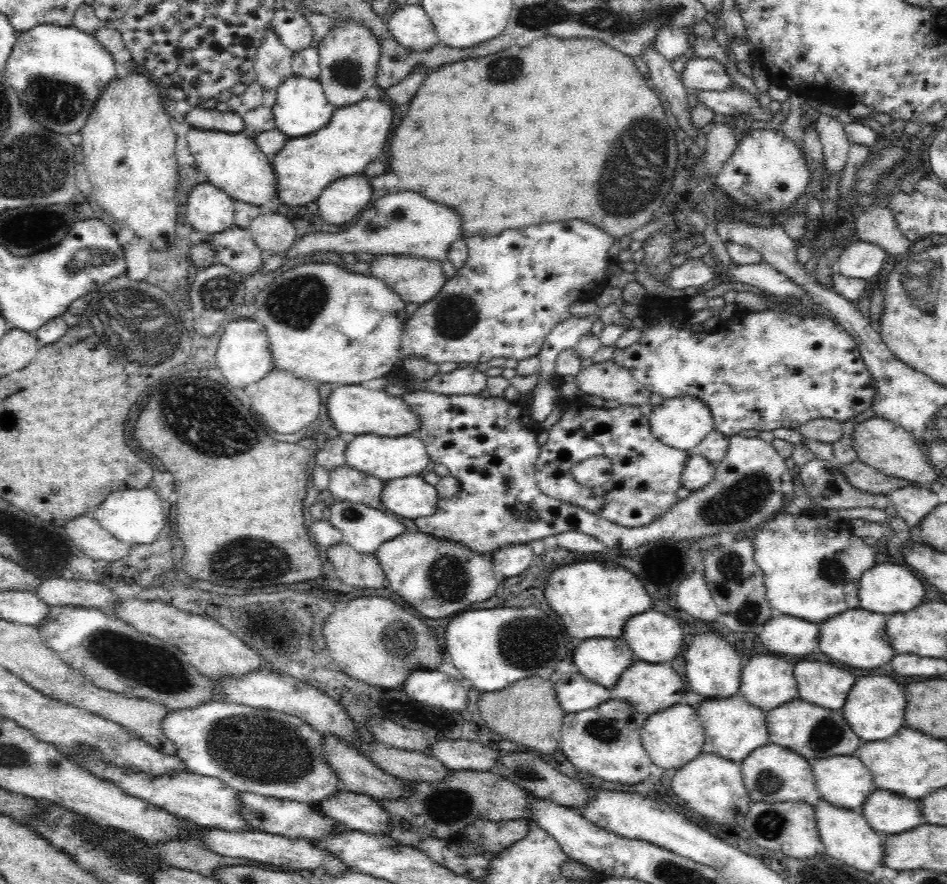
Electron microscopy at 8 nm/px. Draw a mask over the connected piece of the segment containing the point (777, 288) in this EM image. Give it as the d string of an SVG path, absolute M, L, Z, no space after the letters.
M731 262L722 266L722 272L727 282L734 281L765 290L767 295L773 297L791 298L804 296L804 289L791 282L786 275L774 267L762 262L760 264L736 264Z

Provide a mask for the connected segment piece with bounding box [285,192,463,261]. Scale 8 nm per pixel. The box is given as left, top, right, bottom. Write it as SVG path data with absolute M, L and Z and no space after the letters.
M396 192L386 194L374 204L364 208L355 219L356 228L348 228L340 234L308 234L287 250L288 259L300 259L306 254L316 252L366 252L366 254L406 254L416 258L432 258L437 261L446 260L448 248L454 240L463 238L462 220L456 212L436 202L428 202L424 196L414 192Z

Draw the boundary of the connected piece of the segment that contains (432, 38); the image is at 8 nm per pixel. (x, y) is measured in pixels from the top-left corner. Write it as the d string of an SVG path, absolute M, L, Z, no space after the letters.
M400 7L388 18L387 30L406 51L421 53L438 46L439 39L434 25L423 7Z

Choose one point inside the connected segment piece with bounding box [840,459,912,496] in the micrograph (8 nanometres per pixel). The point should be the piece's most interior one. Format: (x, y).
(865, 478)

